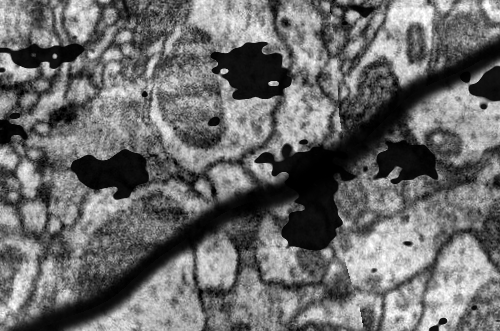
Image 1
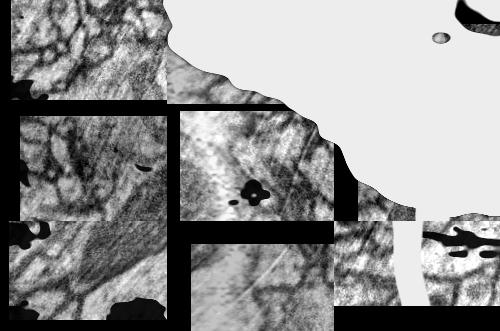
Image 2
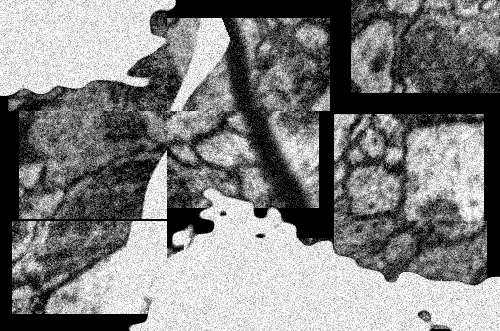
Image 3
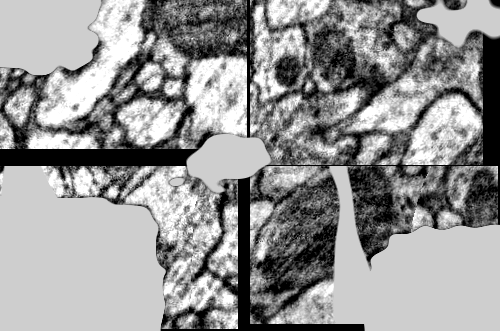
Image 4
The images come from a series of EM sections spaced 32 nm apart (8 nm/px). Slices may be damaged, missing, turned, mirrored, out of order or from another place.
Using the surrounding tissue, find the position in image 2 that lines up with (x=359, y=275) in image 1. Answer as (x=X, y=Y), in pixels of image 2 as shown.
(x=429, y=267)

